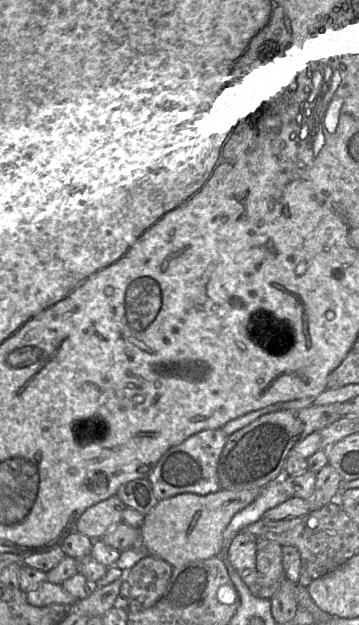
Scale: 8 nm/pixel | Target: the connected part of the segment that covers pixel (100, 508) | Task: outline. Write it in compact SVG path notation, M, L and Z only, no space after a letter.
M113 495L87 508L76 522L75 531L92 540L101 537L115 525L122 523L122 512L126 505Z

